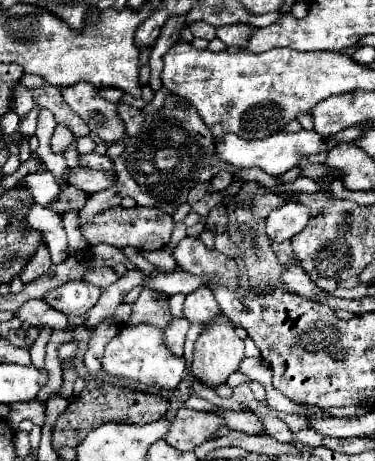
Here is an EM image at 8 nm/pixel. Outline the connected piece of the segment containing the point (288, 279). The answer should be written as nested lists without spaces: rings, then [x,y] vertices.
[[[292,266],[292,268],[284,268],[282,270],[282,282],[296,294],[304,296],[304,298],[326,298],[330,294],[322,294],[322,290],[318,290],[318,286],[314,286],[314,282],[310,282],[310,276],[300,268],[300,266]]]

